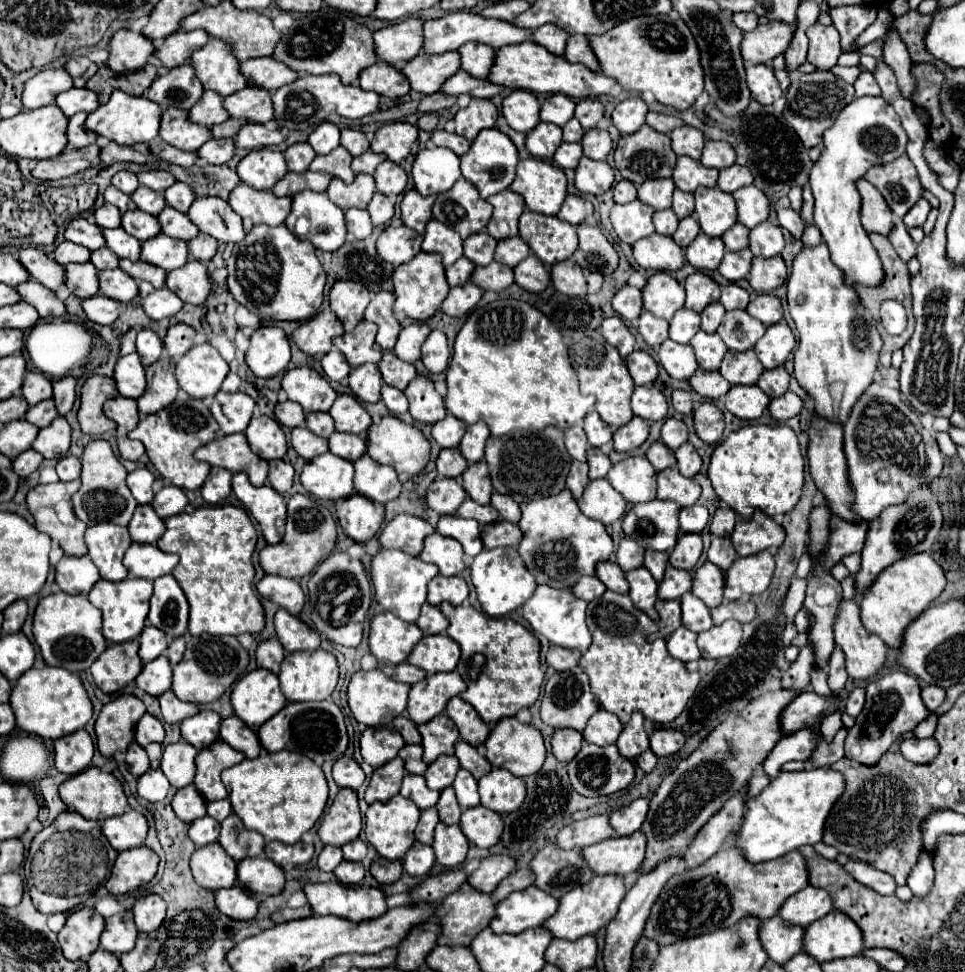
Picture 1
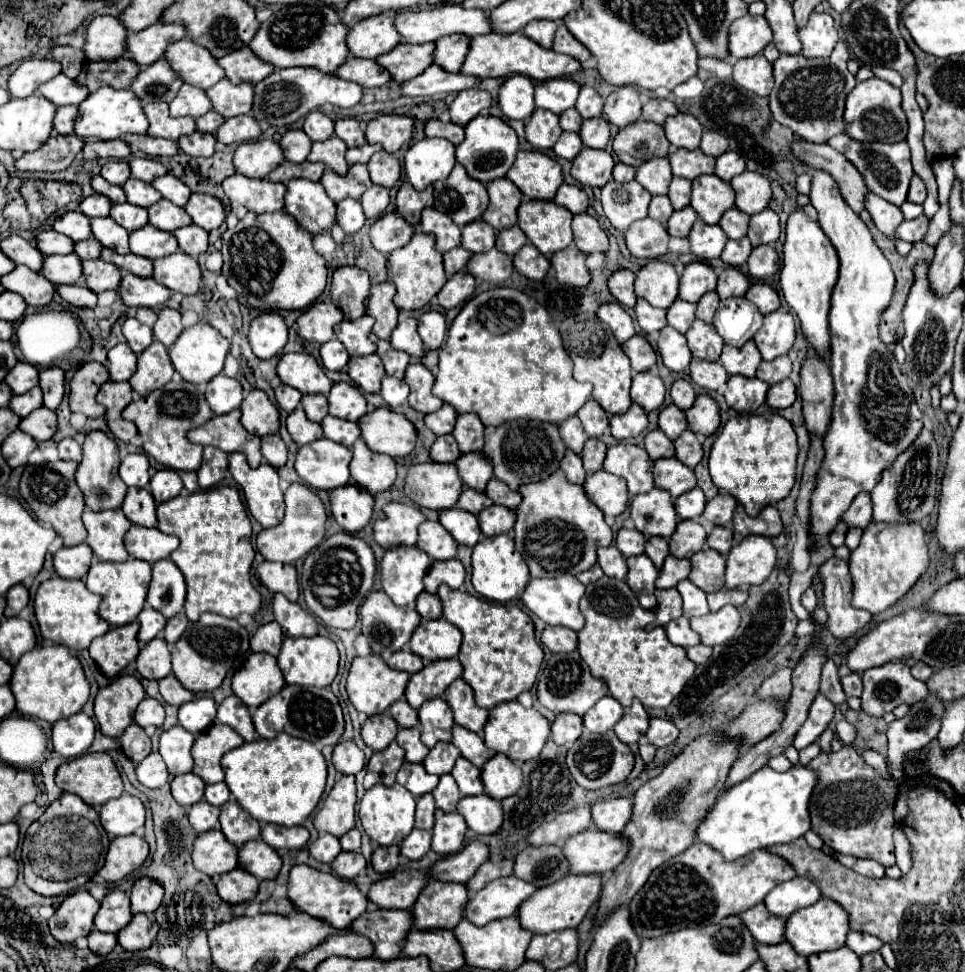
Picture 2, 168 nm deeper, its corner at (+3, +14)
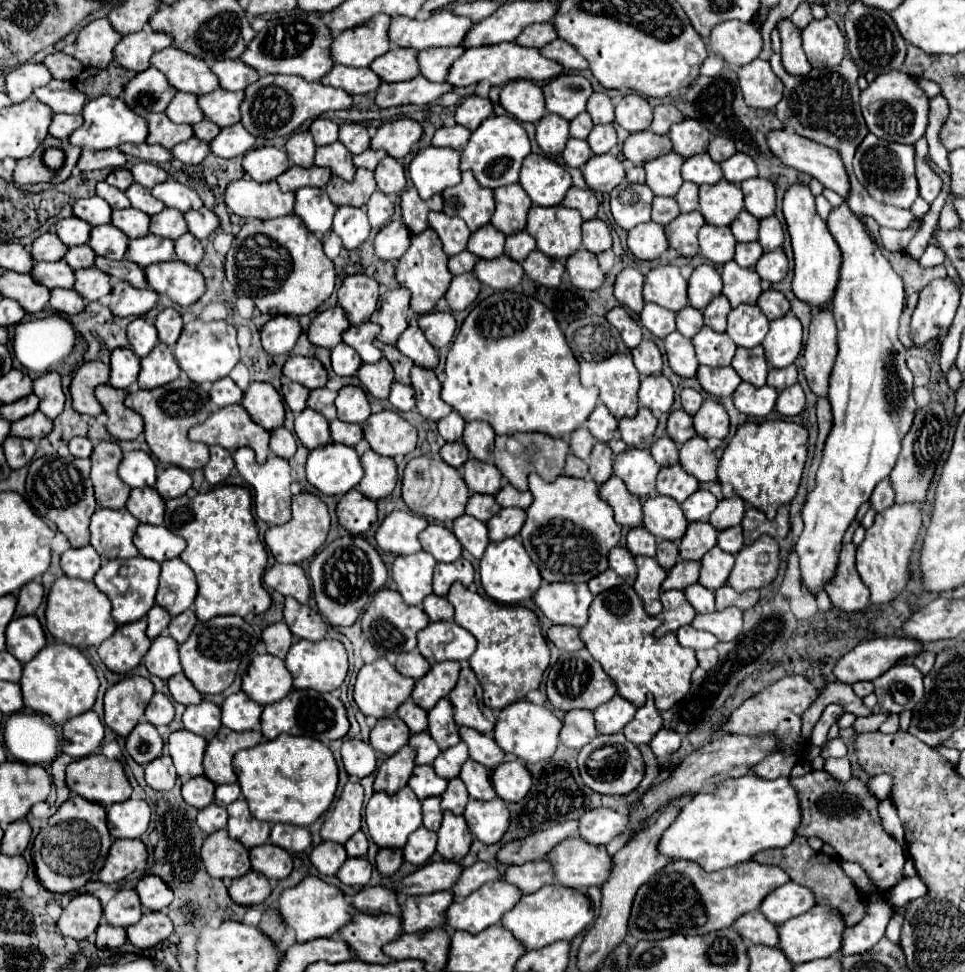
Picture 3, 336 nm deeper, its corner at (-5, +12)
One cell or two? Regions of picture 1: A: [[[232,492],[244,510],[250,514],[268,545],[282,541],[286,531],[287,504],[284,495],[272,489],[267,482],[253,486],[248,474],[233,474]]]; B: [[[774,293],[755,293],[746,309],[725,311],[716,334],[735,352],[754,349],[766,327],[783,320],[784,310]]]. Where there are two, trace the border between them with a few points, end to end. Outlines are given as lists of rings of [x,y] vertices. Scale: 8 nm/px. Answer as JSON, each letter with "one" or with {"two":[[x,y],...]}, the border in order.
{"A":"one","B":{"two":[[745,310],[756,317],[766,326]]}}

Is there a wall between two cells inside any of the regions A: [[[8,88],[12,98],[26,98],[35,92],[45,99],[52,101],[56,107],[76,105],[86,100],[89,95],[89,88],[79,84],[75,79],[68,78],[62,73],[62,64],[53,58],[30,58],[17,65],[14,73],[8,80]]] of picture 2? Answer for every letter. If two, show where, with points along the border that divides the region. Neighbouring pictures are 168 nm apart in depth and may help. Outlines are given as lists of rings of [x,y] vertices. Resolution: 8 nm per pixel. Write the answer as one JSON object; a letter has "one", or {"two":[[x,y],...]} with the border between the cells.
{"A":{"two":[[61,73],[44,81],[36,91]]}}

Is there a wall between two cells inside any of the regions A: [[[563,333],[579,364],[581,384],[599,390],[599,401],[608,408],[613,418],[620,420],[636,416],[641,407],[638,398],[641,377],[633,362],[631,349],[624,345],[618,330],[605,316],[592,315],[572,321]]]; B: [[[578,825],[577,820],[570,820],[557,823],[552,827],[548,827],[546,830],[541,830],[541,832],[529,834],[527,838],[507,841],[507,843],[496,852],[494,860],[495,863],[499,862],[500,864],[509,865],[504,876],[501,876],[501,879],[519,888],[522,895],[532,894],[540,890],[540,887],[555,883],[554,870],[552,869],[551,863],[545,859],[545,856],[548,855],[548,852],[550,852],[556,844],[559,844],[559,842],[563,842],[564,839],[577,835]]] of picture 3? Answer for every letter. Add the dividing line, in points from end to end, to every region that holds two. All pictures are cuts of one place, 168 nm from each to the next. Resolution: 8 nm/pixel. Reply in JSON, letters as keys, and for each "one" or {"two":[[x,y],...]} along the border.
{"A":"one","B":{"two":[[544,859],[535,859],[509,865]]}}

